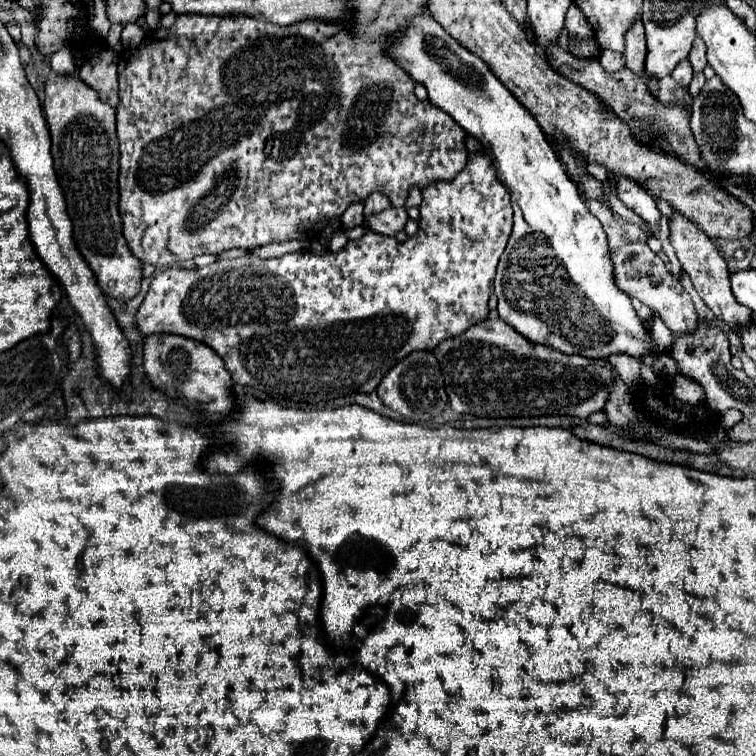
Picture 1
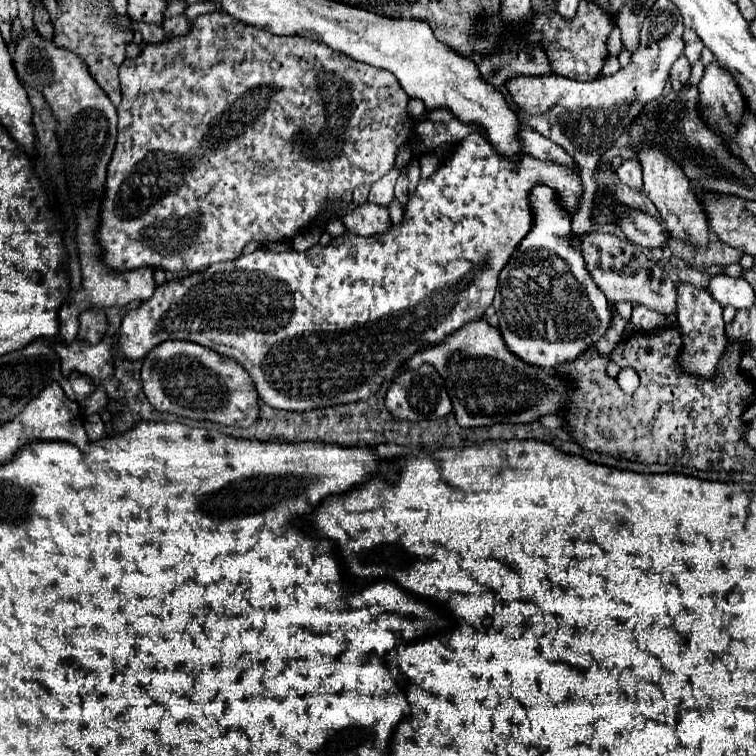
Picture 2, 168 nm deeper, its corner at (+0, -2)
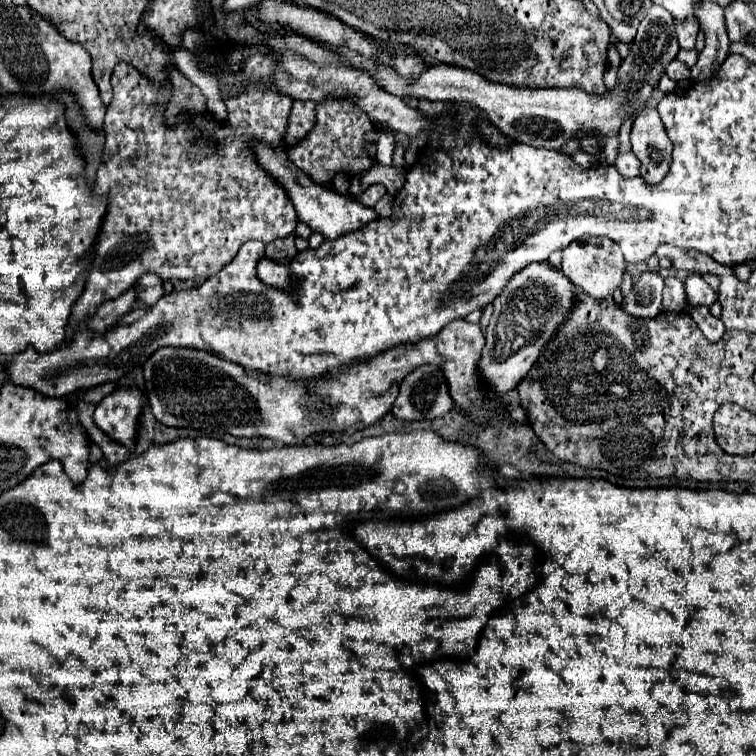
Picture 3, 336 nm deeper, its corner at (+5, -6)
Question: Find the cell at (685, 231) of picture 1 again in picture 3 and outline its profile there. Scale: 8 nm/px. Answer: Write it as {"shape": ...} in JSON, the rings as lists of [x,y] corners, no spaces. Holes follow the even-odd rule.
{"shape":[[[645,108],[637,114],[631,128],[633,154],[641,162],[641,178],[647,184],[661,182],[671,166],[671,140],[655,108]]]}

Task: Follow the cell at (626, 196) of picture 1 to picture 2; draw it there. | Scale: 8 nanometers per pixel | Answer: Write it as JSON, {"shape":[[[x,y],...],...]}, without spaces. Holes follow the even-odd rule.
{"shape":[[[624,160],[622,166],[616,170],[618,178],[634,190],[642,190],[642,170],[636,160]]]}

